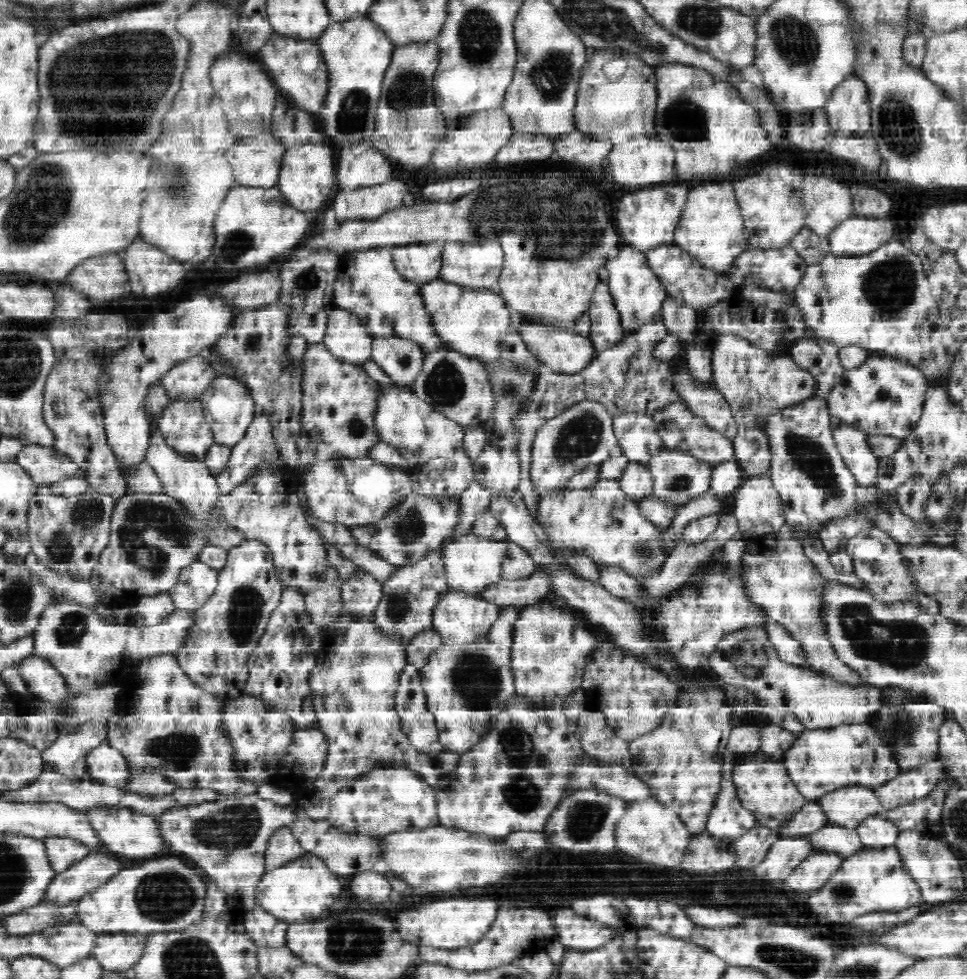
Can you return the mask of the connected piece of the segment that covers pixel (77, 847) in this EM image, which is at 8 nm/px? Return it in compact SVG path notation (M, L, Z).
M50 836L45 840L48 858L56 872L64 872L70 864L91 852L90 847L82 841L70 837Z

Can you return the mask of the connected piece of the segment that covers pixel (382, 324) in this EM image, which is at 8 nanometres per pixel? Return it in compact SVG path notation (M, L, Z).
M395 245L374 247L360 252L340 254L340 266L334 288L336 305L359 317L366 331L376 339L400 337L414 341L426 353L452 350L444 342L428 313L422 285L406 280L395 267Z

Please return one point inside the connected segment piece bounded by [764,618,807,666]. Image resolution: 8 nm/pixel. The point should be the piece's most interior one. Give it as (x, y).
(788, 647)

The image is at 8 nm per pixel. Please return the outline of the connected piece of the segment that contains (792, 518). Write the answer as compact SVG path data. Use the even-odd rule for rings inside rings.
M810 397L768 417L771 442L770 464L773 485L783 504L785 524L798 536L819 532L834 519L847 519L868 512L872 524L886 531L901 544L925 544L928 537L920 535L898 503L888 498L888 491L877 485L858 484L833 439L827 399Z

